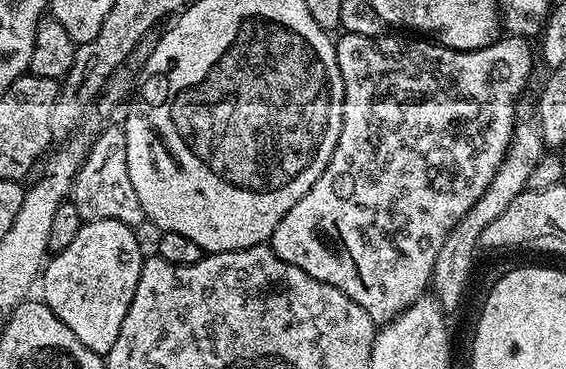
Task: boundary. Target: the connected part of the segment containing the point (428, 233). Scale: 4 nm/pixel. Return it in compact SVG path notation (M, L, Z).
M343 33L338 36L340 39L336 38L334 40L335 56L337 57L337 65L341 69L341 81L343 82L341 137L337 137L337 149L333 149L333 157L329 157L329 165L325 165L325 173L321 173L321 177L317 177L317 181L313 181L313 189L309 189L309 193L305 193L305 197L301 197L301 201L297 201L297 205L293 205L293 209L289 209L289 213L285 213L285 217L281 217L281 221L275 226L275 231L271 234L269 240L271 250L275 252L277 257L281 257L281 261L285 261L289 265L297 265L297 269L305 269L305 273L309 273L309 277L317 277L317 281L325 281L325 285L333 285L337 289L341 289L341 293L345 293L345 297L353 297L353 301L357 301L357 305L361 305L361 309L365 309L365 313L369 313L369 317L377 325L382 325L390 319L397 318L409 305L413 305L418 299L423 298L431 281L433 265L437 261L437 253L441 253L441 245L445 245L445 237L449 237L449 233L455 228L457 221L461 221L461 217L465 217L465 213L469 213L469 209L473 209L473 205L477 205L479 198L489 189L489 185L493 181L493 177L497 173L501 161L505 158L508 149L511 147L511 138L515 132L515 124L517 122L515 106L519 103L519 94L526 89L527 82L531 79L531 55L533 59L532 44L530 47L527 44L530 42L522 35L500 37L495 42L490 43L489 46L482 47L481 49L473 49L472 51L454 51L448 47L441 47L434 41L424 41L419 37L402 39L399 35L402 34L384 33L377 37L357 37L356 35Z

